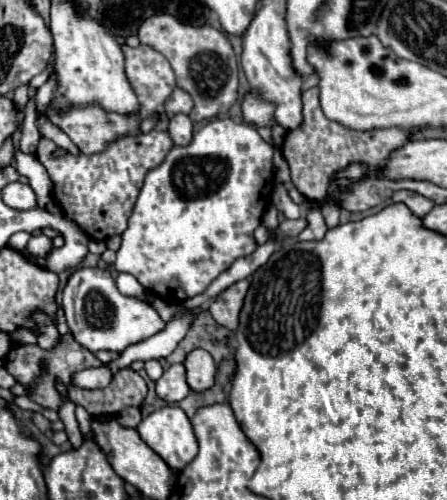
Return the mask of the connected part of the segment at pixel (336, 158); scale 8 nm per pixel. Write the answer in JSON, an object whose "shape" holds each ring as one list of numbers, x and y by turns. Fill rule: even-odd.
{"shape":[[306,89,302,93,304,101,304,123,296,131,288,131,282,145,282,155,290,165,290,177,294,187,308,199,324,199,328,193,328,181,330,177,346,167,348,163,366,163,372,171,384,167,386,155,390,155,394,149,402,147,412,131,398,131,398,129,374,129,374,131,352,131,342,127,340,123,334,123,322,115,320,103,318,103,318,89]]}

